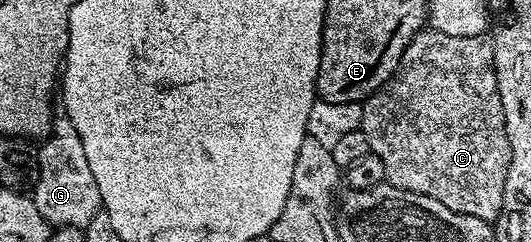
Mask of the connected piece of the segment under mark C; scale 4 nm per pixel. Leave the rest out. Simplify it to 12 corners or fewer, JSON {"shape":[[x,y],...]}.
{"shape":[[425,28],[360,121],[387,185],[492,224],[487,37]]}

